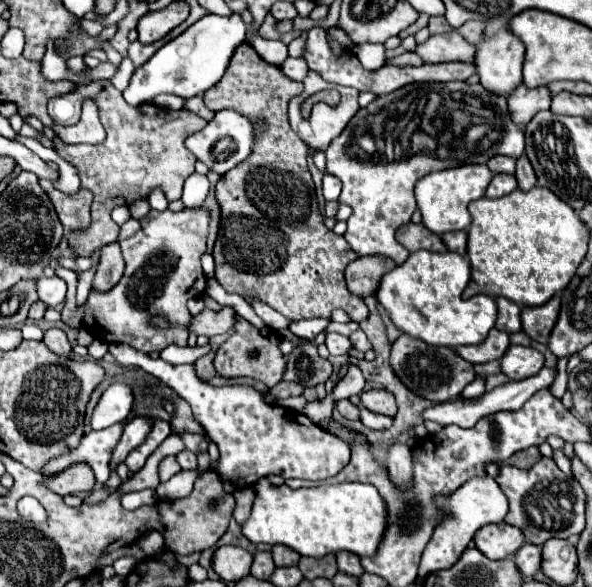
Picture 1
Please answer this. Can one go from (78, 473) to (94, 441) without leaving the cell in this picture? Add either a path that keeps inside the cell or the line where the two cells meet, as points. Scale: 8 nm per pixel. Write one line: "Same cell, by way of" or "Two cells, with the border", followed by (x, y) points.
Two cells, with the border (44, 477), (56, 476), (69, 468), (69, 466), (73, 466), (73, 464), (83, 463), (91, 467), (96, 482)

